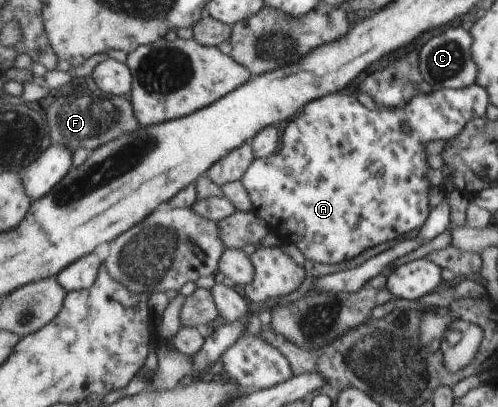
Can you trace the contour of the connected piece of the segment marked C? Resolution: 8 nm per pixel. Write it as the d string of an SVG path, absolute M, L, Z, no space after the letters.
M451 26L445 32L433 36L417 55L419 70L425 82L434 90L461 89L474 85L477 78L477 66L471 56L471 42L473 38L464 26Z

